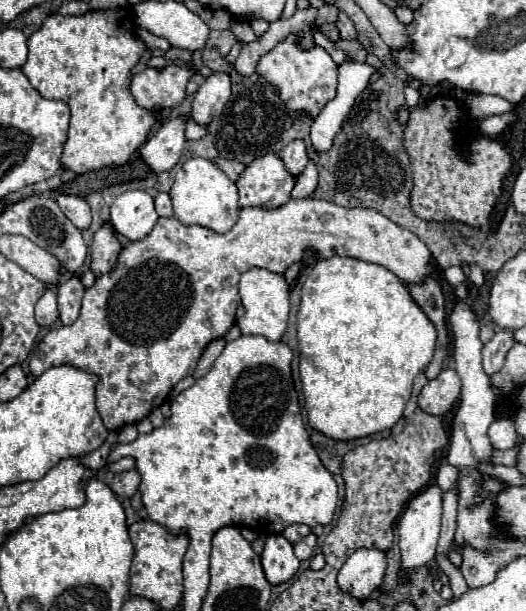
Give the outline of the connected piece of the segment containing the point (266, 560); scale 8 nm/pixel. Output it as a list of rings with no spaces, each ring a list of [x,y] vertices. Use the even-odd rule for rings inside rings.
[[[270,534],[264,542],[262,566],[270,584],[282,584],[298,572],[300,562],[294,556],[292,544],[282,534]]]

